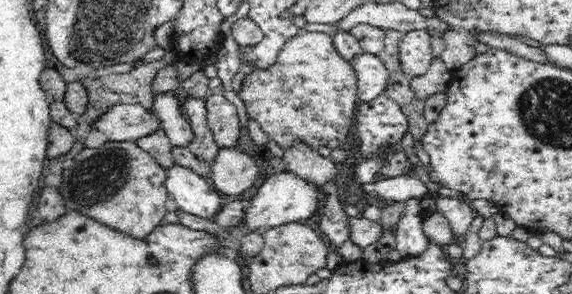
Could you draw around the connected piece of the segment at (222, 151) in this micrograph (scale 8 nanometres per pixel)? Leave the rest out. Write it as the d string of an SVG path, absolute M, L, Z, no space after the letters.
M235 147L219 148L211 167L209 176L213 180L212 187L226 200L233 199L251 188L259 174L255 161Z

